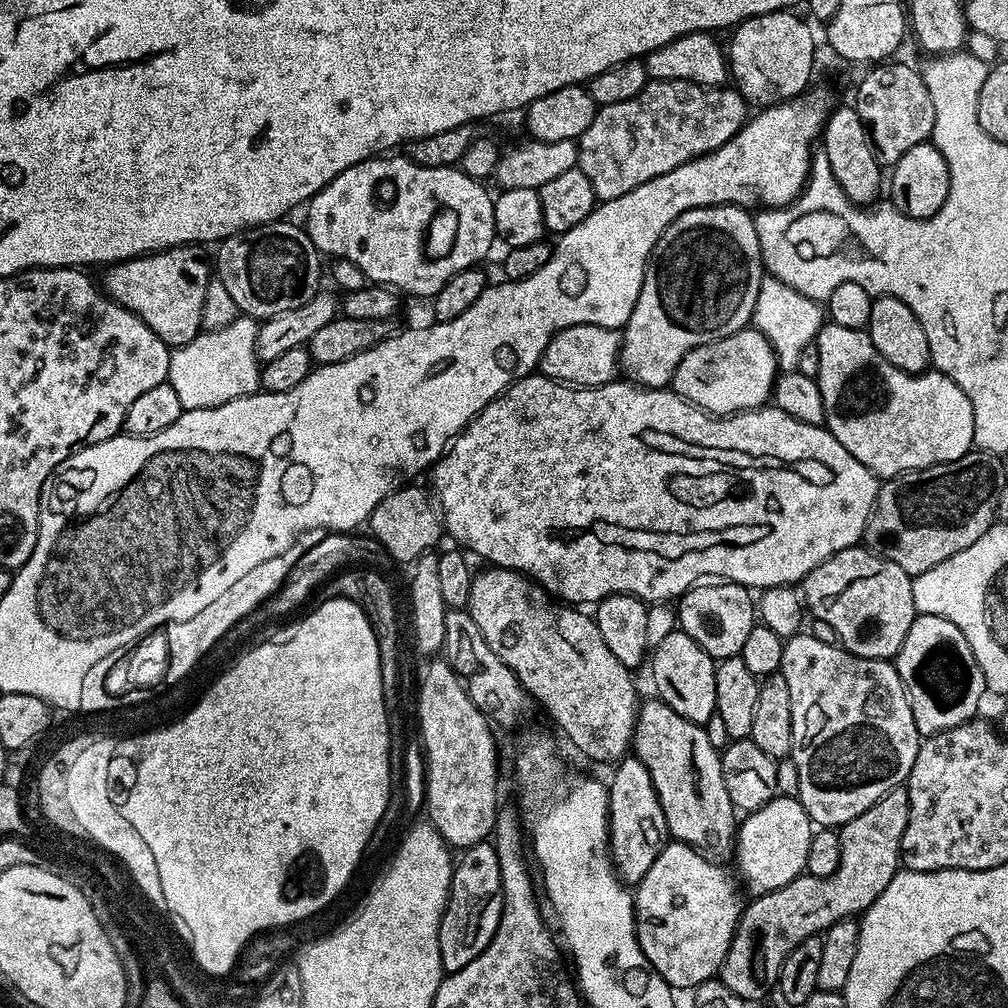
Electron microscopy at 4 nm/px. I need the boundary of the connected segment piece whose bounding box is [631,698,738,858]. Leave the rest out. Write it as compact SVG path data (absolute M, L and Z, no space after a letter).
M651 698L639 705L636 714L636 729L632 735L631 751L635 759L646 766L650 778L654 782L654 790L658 794L658 802L662 806L662 814L666 818L668 835L673 841L689 844L709 857L731 857L736 843L738 831L738 812L732 807L730 794L726 794L726 782L722 782L722 762L720 752L710 744L705 725L695 724L682 714L670 710L664 701Z

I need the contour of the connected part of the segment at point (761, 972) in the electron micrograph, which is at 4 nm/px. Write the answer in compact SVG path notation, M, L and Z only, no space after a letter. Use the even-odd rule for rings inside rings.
M907 787L892 788L878 802L874 802L874 806L870 806L870 810L862 810L862 814L858 814L858 818L854 818L850 822L846 822L840 829L840 841L842 842L842 862L838 862L838 870L834 870L834 874L830 874L826 878L818 878L817 876L809 876L802 874L798 878L794 878L794 882L786 882L786 886L782 886L778 890L768 892L764 896L757 896L751 902L752 905L745 907L740 914L740 921L736 924L736 933L732 939L732 945L728 951L728 957L724 960L724 965L720 967L718 978L728 987L731 992L738 994L738 998L742 998L746 1002L752 1000L760 1000L768 991L775 989L780 982L780 971L782 970L782 962L786 962L786 958L790 954L790 950L794 950L794 946L798 946L798 942L806 942L806 938L811 936L819 936L823 934L830 926L834 926L834 922L839 920L850 920L859 917L873 902L878 898L878 894L882 894L882 890L886 890L886 886L890 886L892 879L896 877L896 873L901 871L900 863L900 847L902 846L902 834L906 830L906 822L910 814L910 798L908 797Z

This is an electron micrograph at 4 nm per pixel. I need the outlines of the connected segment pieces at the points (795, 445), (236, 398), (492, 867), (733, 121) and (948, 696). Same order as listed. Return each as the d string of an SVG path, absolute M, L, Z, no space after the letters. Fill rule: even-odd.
M533 374L531 376L520 377L505 392L500 393L499 396L495 396L462 429L459 436L449 443L444 455L430 469L432 484L436 487L434 496L438 501L438 508L442 513L442 524L446 529L447 535L449 532L461 544L457 544L461 549L467 550L473 557L475 557L474 555L481 556L482 559L488 560L484 562L487 562L489 565L498 568L511 568L514 572L527 574L539 587L544 589L545 593L551 594L553 597L555 597L554 595L561 596L565 600L563 603L568 606L588 606L584 604L595 606L601 600L605 600L607 596L613 596L619 592L625 592L628 596L637 596L639 600L645 602L672 602L683 596L689 588L701 583L705 578L719 578L724 582L741 584L741 586L749 590L787 588L803 582L810 574L810 570L814 570L819 564L826 562L826 558L830 558L847 548L855 548L861 543L864 535L864 527L868 524L868 519L872 517L872 508L876 505L878 477L869 468L862 466L862 462L858 462L858 458L850 455L846 450L846 446L842 446L842 442L838 442L838 438L834 438L834 434L828 431L827 427L802 422L798 418L794 418L790 414L778 410L775 406L754 408L747 412L733 412L731 416L713 416L705 412L703 408L697 408L695 404L688 403L675 390L669 390L668 388L645 388L643 384L634 384L631 382L620 383L603 384L597 388L582 388L562 384L559 380L552 380L543 374Z
M240 314L234 322L230 322L230 326L222 326L213 332L201 331L188 344L173 347L167 383L178 394L182 406L186 410L213 408L239 402L261 391L262 364L256 352L259 334L260 324L253 317Z
M495 843L474 844L463 849L452 869L448 901L438 930L438 950L445 973L462 970L462 966L474 962L486 950L494 938L494 930L498 930L503 905L502 870L496 861Z
M649 79L648 85L634 98L597 107L596 117L578 138L576 163L580 172L590 178L597 201L622 198L622 194L630 194L639 184L670 174L670 170L718 150L718 146L734 138L749 116L750 105L735 87L696 84L692 80Z
M934 614L917 615L906 633L906 642L902 642L900 653L894 657L894 663L897 677L908 695L914 726L921 737L962 726L979 713L976 711L980 708L980 699L986 696L982 666L966 634L962 634L954 622Z

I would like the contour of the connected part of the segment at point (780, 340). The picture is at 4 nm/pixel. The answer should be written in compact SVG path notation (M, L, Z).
M765 275L760 281L758 302L754 302L750 324L770 342L780 372L794 372L801 367L800 359L803 358L804 351L813 347L816 336L825 323L826 312L821 301L806 298L806 294L798 294L798 290L786 286L786 282L777 276Z

